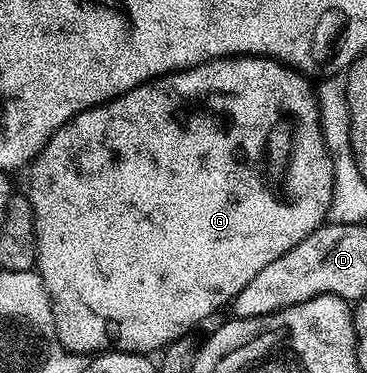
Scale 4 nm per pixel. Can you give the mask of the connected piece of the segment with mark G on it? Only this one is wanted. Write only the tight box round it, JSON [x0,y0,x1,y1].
[28,56,334,356]

